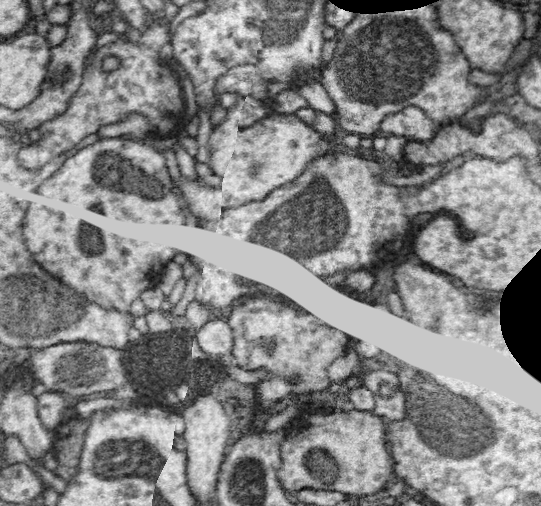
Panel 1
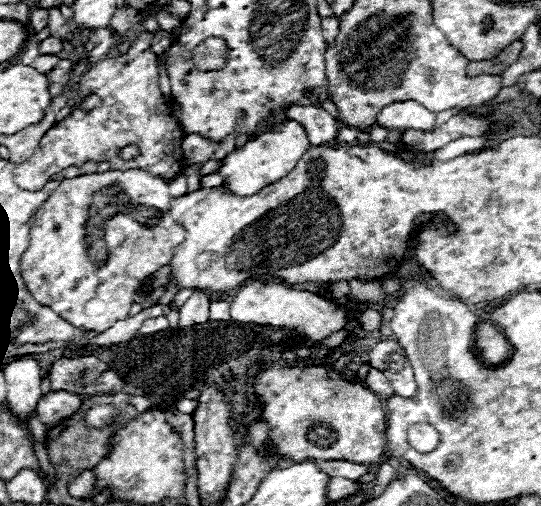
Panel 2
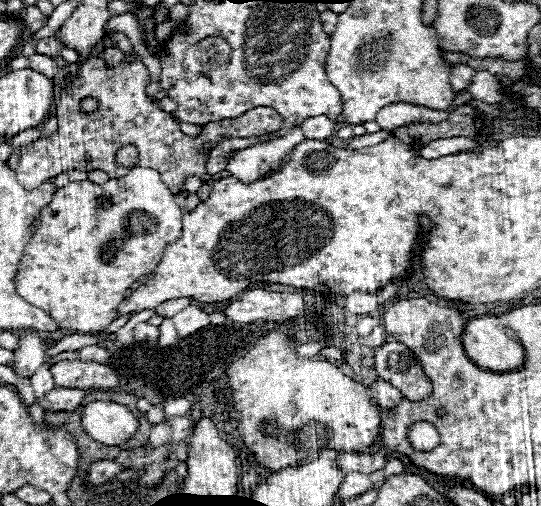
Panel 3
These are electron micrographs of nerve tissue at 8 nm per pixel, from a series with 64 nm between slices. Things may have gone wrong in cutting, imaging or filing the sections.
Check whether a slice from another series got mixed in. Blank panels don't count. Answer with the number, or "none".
none

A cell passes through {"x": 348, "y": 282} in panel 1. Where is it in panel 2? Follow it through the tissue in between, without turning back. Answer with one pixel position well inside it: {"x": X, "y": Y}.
{"x": 371, "y": 292}

